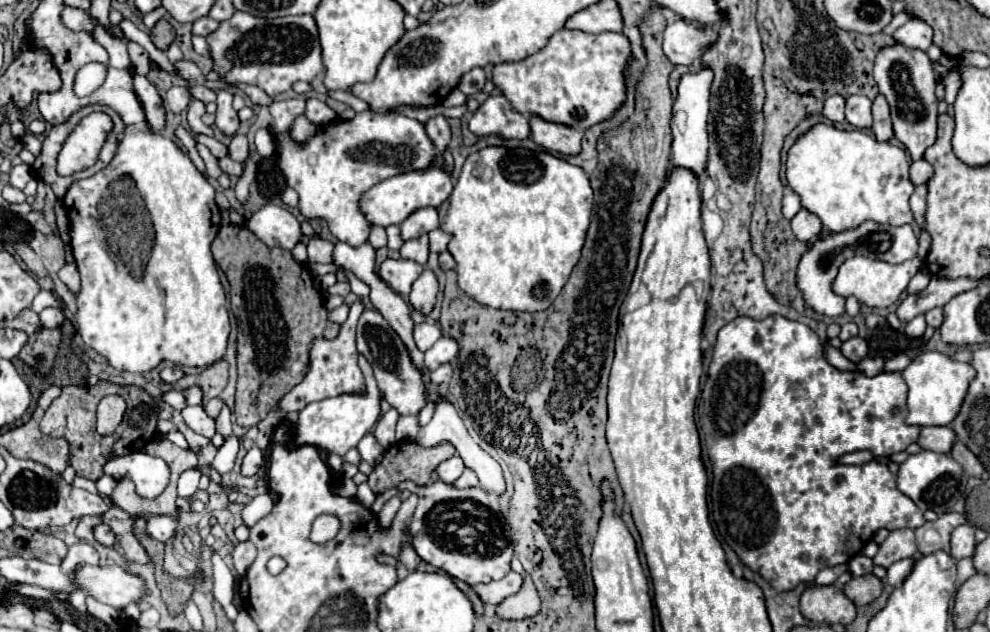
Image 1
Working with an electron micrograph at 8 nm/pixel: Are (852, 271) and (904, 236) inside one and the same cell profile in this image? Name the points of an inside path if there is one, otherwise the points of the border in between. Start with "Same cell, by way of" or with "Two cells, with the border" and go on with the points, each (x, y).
Two cells, with the border (835, 281), (839, 268), (847, 260), (855, 256), (864, 256), (868, 259), (899, 264)

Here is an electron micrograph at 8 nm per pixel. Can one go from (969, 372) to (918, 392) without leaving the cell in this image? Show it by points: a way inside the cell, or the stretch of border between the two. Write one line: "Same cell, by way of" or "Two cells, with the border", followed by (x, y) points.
Same cell, by way of (928, 390)

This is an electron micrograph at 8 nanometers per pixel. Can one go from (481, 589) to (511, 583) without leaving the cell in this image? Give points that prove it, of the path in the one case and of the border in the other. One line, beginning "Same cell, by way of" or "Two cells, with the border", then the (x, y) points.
Same cell, by way of (496, 591)

